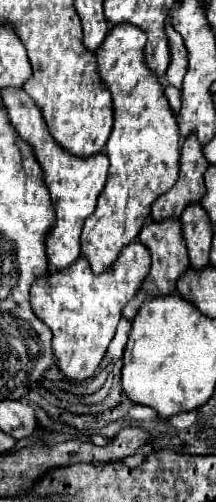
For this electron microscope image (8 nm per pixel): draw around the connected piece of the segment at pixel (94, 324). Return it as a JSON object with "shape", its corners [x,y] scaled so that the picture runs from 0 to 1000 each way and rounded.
{"shape":[[[653,482],[588,486],[532,526],[477,546],[431,546],[394,510],[282,542],[227,542],[144,570],[144,614],[245,661],[264,729],[319,757],[394,757],[458,733],[579,606],[634,586],[690,546],[690,498]]]}

